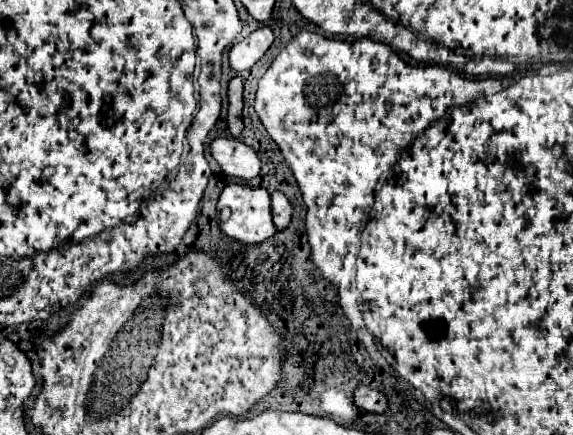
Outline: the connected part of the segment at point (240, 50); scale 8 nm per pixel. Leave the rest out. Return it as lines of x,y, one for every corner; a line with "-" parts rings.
264,26
264,28
254,30
248,38
236,42
230,48
230,68
236,72
252,68
266,54
272,40
274,40
272,30
268,26

